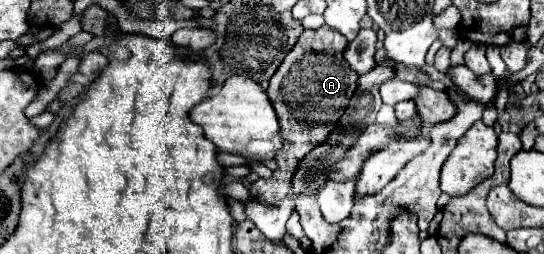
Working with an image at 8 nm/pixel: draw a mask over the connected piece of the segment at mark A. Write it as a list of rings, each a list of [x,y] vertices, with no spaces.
[[[322,26],[320,30],[304,30],[296,46],[286,54],[284,62],[270,78],[268,96],[280,120],[280,128],[282,128],[280,134],[286,140],[280,152],[276,154],[278,170],[274,170],[272,178],[258,180],[250,188],[250,194],[258,196],[260,202],[276,204],[290,192],[292,176],[296,172],[298,162],[314,146],[328,140],[330,132],[338,126],[340,116],[346,112],[350,98],[358,88],[358,74],[344,60],[346,46],[348,40],[340,32],[328,26]]]

